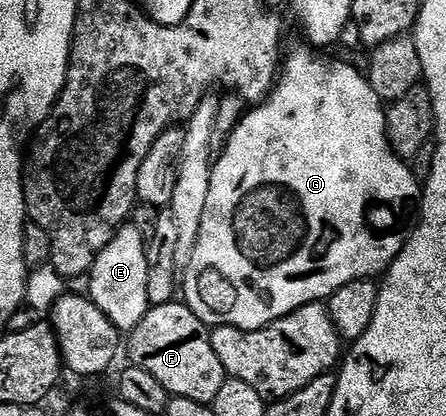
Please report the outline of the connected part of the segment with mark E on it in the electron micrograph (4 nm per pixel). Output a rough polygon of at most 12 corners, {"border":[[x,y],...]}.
{"border":[[125,225],[98,253],[90,300],[121,333],[146,317],[148,245]]}

